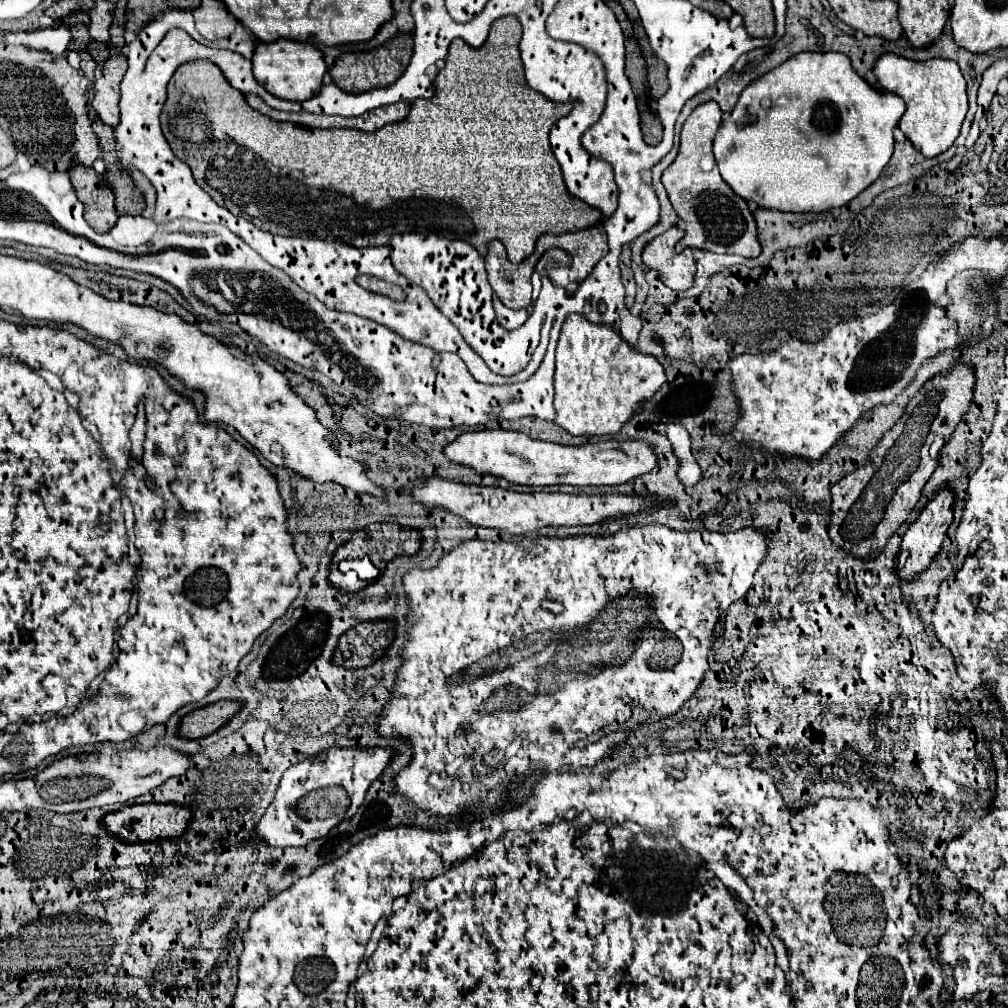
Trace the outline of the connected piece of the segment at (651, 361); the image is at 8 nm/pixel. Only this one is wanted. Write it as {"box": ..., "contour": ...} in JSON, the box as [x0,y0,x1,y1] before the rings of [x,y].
{"box":[554,313,664,435],"contour":[[[574,313],[566,319],[556,347],[554,423],[570,435],[618,433],[664,381],[664,369],[654,357],[640,355],[608,325],[594,325]]]}

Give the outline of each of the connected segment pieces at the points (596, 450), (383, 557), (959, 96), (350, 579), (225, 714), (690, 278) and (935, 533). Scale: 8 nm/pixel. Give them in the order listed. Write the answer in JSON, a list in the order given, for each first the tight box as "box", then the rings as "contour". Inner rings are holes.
[{"box":[444,431,658,485],"contour":[[[476,431],[464,433],[444,449],[446,457],[454,463],[472,467],[480,473],[492,473],[518,485],[622,485],[650,473],[658,463],[658,453],[644,441],[598,441],[586,445],[556,445],[532,439],[514,431]]]},{"box":[334,523,422,569],"contour":[[[372,523],[352,539],[338,547],[334,559],[346,561],[368,555],[374,567],[384,569],[388,561],[400,555],[416,555],[422,545],[422,535],[414,527],[404,527],[398,523]]]},{"box":[874,53,968,159],"contour":[[[886,53],[878,59],[874,75],[884,91],[890,91],[904,99],[906,113],[902,115],[898,127],[926,159],[938,157],[954,145],[968,111],[966,81],[954,61],[930,59],[918,63],[894,53]]]},{"box":[330,561,370,591],"contour":[[[336,561],[330,563],[330,581],[336,589],[342,589],[342,591],[360,591],[364,585],[370,585],[370,581],[362,581],[356,571],[340,573]]]},{"box":[182,699,242,739],"contour":[[[230,699],[206,705],[186,715],[186,719],[182,721],[182,737],[200,739],[212,735],[220,727],[224,727],[240,709],[242,709],[242,701],[230,701]]]},{"box":[642,227,696,291],"contour":[[[674,227],[670,233],[662,233],[646,245],[642,253],[642,261],[646,267],[658,273],[658,279],[670,287],[672,291],[686,291],[694,285],[696,275],[696,261],[692,251],[686,249],[684,253],[676,253],[674,245],[684,237],[684,231]]]},{"box":[898,487,954,579],"contour":[[[944,487],[944,489],[936,491],[934,499],[926,503],[920,517],[910,525],[910,529],[902,537],[902,551],[908,553],[908,559],[906,559],[904,567],[898,571],[900,577],[904,577],[904,579],[916,577],[918,573],[922,573],[930,565],[930,561],[934,559],[934,555],[938,553],[938,549],[946,537],[948,525],[952,523],[952,515],[954,515],[954,491],[950,487]]]}]

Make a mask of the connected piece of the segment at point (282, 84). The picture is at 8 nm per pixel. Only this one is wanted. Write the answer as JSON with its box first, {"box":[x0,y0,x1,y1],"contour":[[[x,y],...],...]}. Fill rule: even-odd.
{"box":[254,39,326,101],"contour":[[[282,39],[274,43],[258,43],[254,57],[254,77],[272,95],[286,101],[306,101],[314,97],[322,87],[322,77],[326,73],[326,63],[322,53],[314,45]]]}

